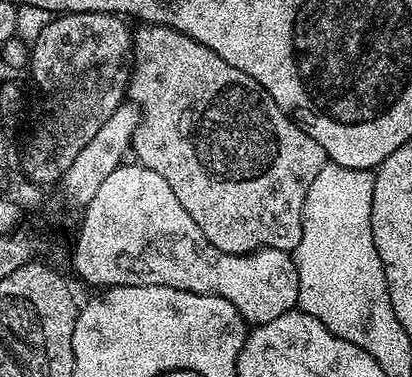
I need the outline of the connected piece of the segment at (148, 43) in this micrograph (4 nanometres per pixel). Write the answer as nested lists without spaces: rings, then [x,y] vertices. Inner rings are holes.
[[[142,24],[137,28],[139,30],[133,31],[134,49],[128,83],[129,101],[138,106],[141,114],[132,145],[133,156],[135,154],[138,157],[135,158],[137,165],[152,168],[152,172],[156,172],[157,175],[164,178],[168,188],[172,188],[172,192],[176,194],[176,200],[180,200],[184,212],[188,212],[188,216],[192,216],[192,220],[196,220],[200,233],[204,235],[206,241],[211,242],[216,248],[220,248],[220,252],[251,254],[254,250],[263,250],[264,248],[293,252],[300,244],[302,217],[304,216],[308,188],[312,188],[312,180],[316,180],[316,176],[320,176],[320,168],[328,165],[324,148],[320,148],[320,144],[316,144],[316,140],[312,136],[308,136],[308,132],[300,129],[276,104],[276,100],[272,100],[272,96],[268,96],[268,92],[264,92],[264,88],[260,88],[260,84],[256,84],[256,80],[252,80],[252,76],[240,72],[240,68],[232,68],[232,64],[228,64],[228,60],[220,60],[220,56],[216,52],[212,52],[212,48],[192,40],[192,36],[184,36],[184,32],[176,32],[170,26]]]

